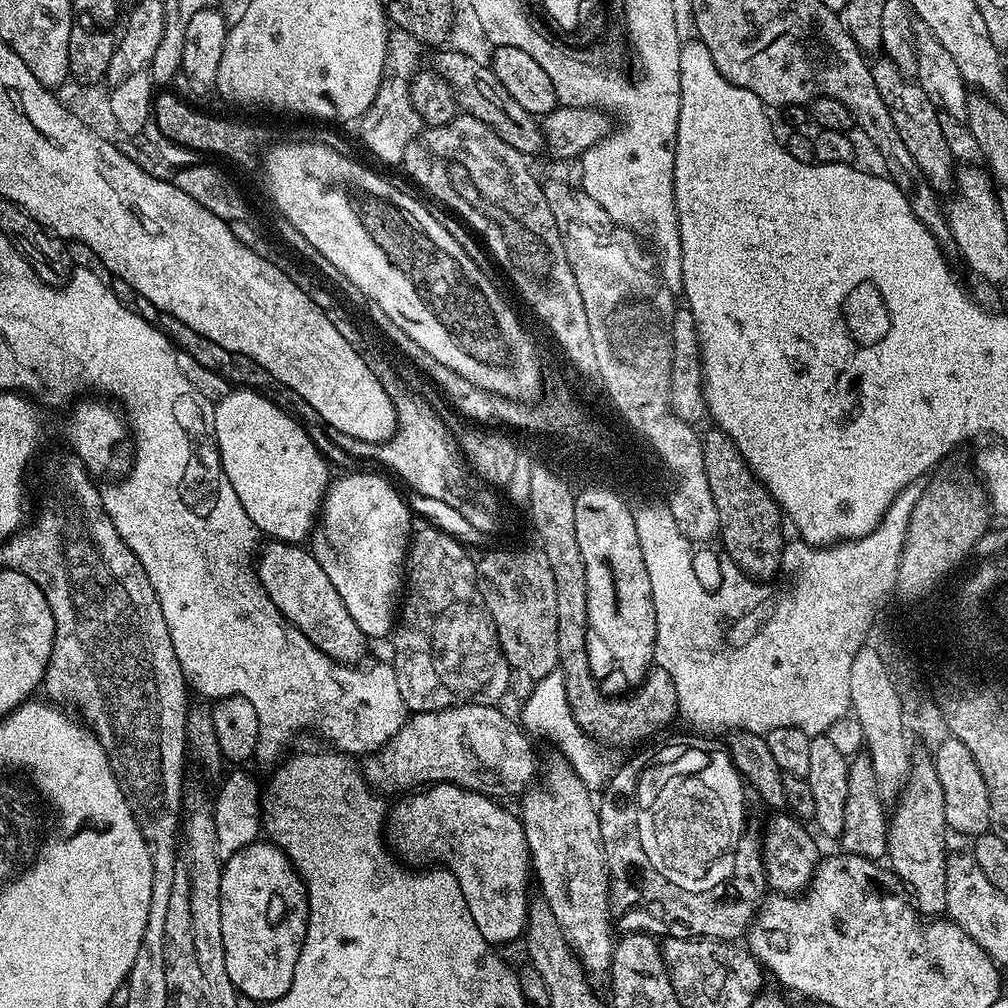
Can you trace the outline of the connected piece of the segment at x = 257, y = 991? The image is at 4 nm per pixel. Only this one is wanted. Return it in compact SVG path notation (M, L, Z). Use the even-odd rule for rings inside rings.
M271 842L248 844L222 864L222 946L226 946L226 974L241 997L252 1000L277 1000L284 997L294 982L294 966L308 929L308 891L299 872L292 867L287 852Z

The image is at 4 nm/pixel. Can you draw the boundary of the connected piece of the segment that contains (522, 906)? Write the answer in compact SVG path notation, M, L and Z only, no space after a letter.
M434 784L400 799L404 798L393 808L391 805L386 816L386 840L395 855L404 862L432 860L428 862L435 862L452 872L464 888L466 906L470 906L470 914L474 914L478 930L482 930L482 938L486 938L489 946L508 944L519 936L521 939L526 932L530 907L530 857L524 824L519 815L515 811L507 812L499 808L496 805L499 803L493 797L470 792L467 788L459 788L457 784Z

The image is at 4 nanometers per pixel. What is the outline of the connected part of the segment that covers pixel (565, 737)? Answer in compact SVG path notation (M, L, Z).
M560 671L546 674L541 680L535 681L531 687L532 693L524 704L523 727L533 737L545 736L558 751L564 752L563 759L585 787L589 790L603 789L614 771L614 763L612 764L611 758L607 756L609 753L592 737L585 734L578 726L578 722L574 720L574 714L566 702L566 682Z

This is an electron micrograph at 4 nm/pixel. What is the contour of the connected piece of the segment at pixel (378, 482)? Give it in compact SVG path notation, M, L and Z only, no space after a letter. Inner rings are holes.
M352 470L344 475L341 480L333 479L328 485L318 517L318 531L311 537L310 544L318 566L322 566L322 570L326 570L326 578L334 582L334 590L338 590L358 630L362 630L362 634L369 638L387 637L398 620L398 601L406 584L403 578L406 553L410 547L409 537L414 531L414 523L408 513L407 502L386 477L375 476L372 470Z

